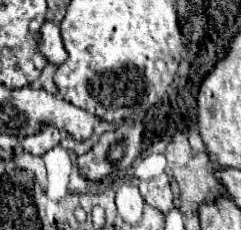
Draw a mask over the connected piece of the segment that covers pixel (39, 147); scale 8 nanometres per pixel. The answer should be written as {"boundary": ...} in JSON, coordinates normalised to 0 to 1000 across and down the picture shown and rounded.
{"boundary":[[[183,539],[166,574],[116,591],[91,609],[91,643],[124,670],[149,670],[149,678],[174,678],[191,670],[224,626],[241,626],[257,609],[249,591],[249,565],[224,548],[224,539]]]}

